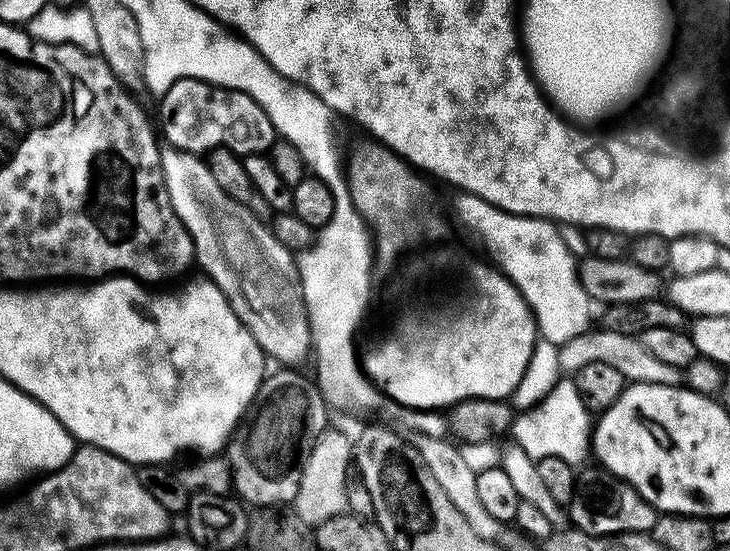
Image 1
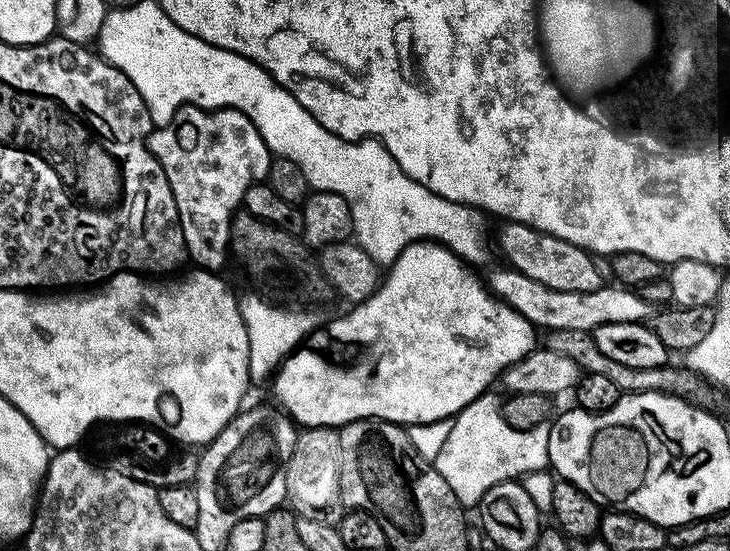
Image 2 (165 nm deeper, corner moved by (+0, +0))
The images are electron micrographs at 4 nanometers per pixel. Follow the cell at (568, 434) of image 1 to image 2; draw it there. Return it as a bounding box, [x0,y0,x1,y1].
[433,392,549,508]

